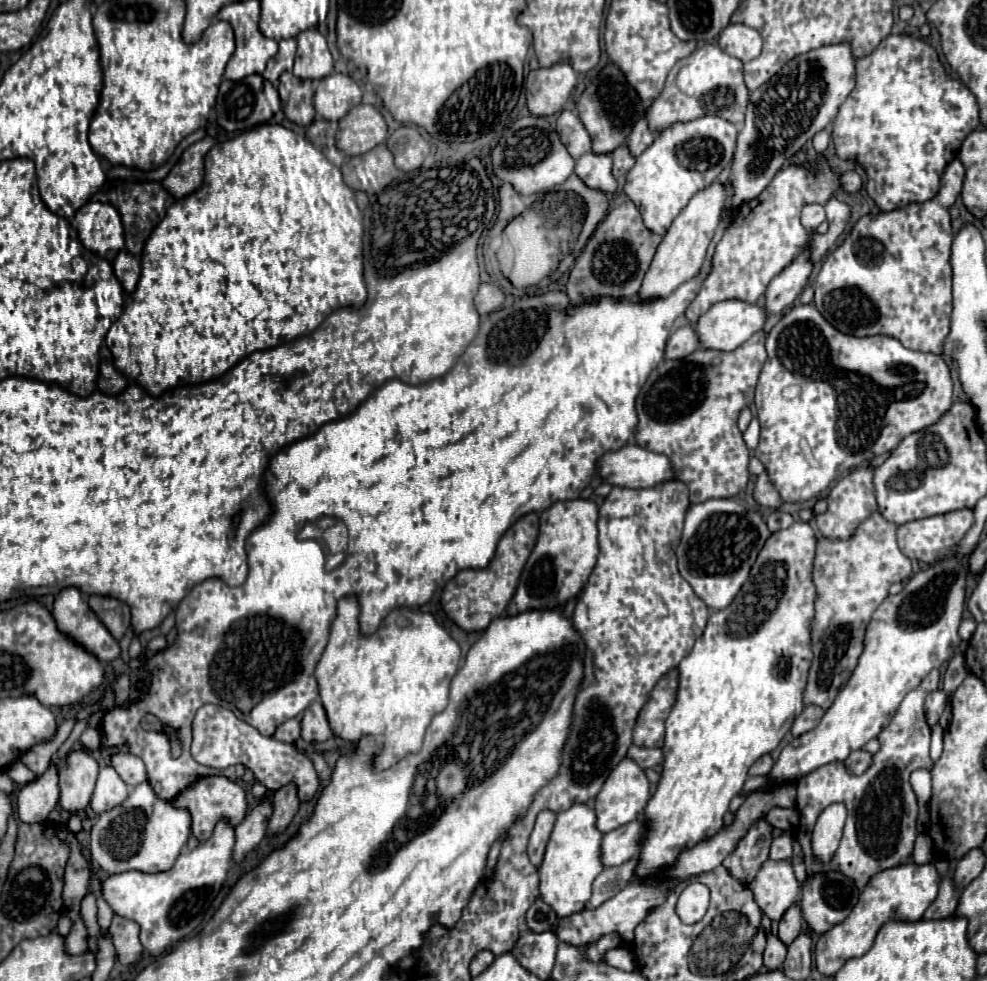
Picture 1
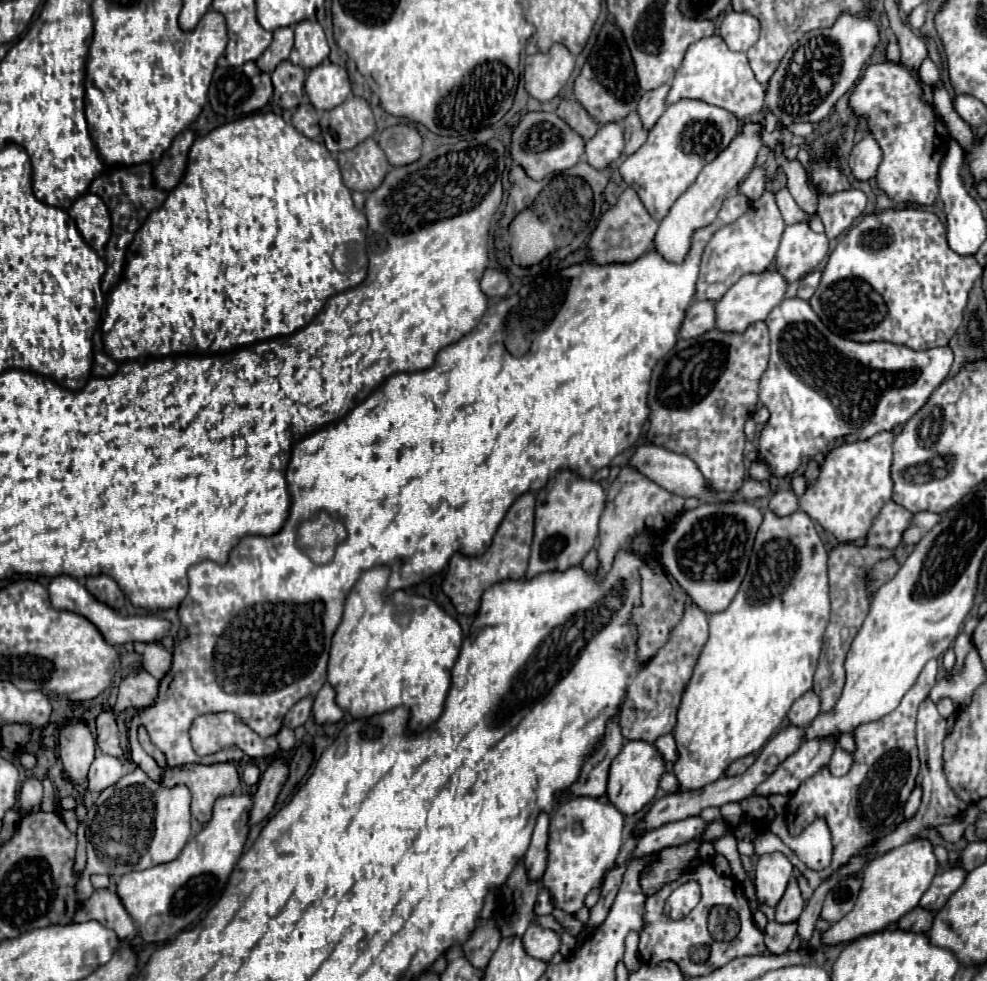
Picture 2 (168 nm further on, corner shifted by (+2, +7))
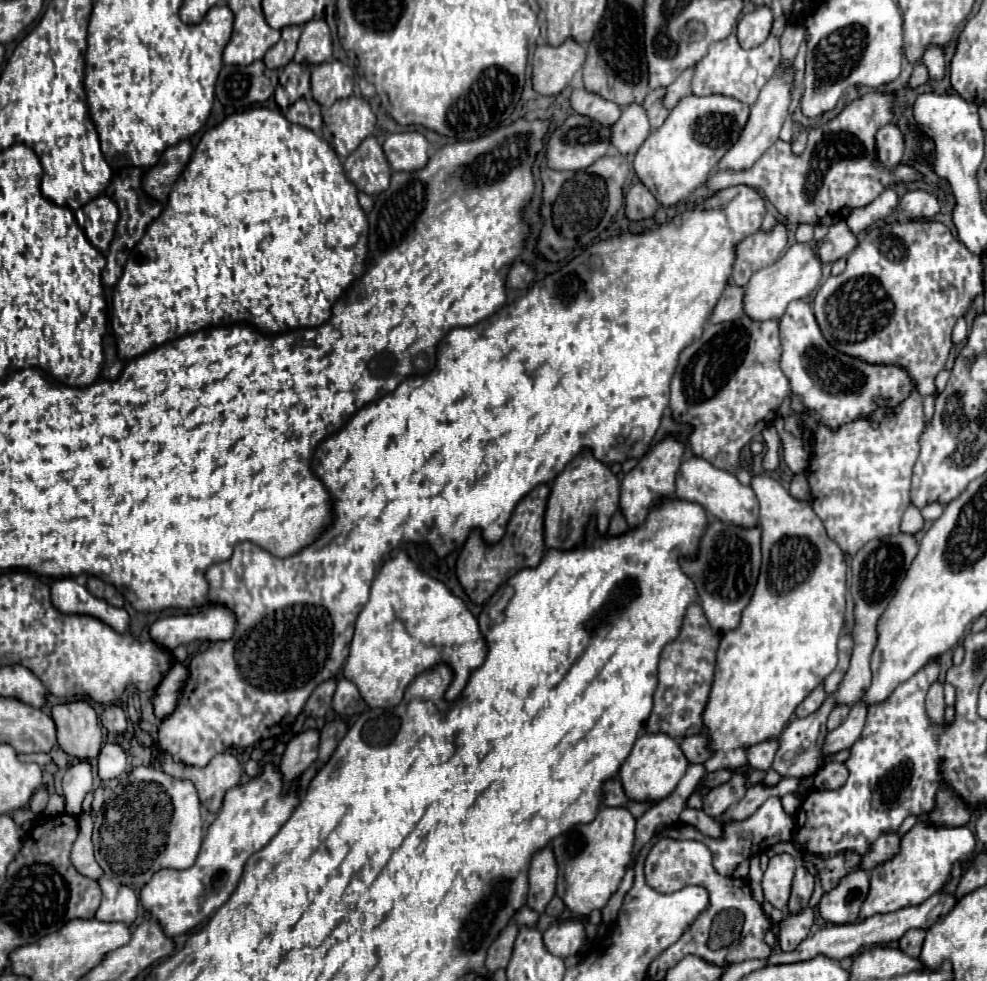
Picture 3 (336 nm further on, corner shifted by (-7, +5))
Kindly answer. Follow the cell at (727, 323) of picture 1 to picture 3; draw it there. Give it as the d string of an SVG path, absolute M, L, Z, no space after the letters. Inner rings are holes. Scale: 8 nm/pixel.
M816 224L816 232L814 238L808 244L794 244L788 248L788 252L774 262L772 266L766 266L758 272L754 272L754 276L750 278L750 282L744 288L744 314L752 320L780 320L782 314L786 312L786 306L792 300L804 298L808 296L816 284L820 282L822 276L822 262L814 256L814 250L818 246L818 242L826 236L828 226L824 224Z

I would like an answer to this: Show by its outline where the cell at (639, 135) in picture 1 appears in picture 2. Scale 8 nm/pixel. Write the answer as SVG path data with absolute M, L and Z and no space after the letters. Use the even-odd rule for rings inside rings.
M663 84L657 90L645 92L643 98L639 100L639 116L647 130L651 130L659 120L659 116L667 110L667 104L665 104L667 92L669 92L669 84Z

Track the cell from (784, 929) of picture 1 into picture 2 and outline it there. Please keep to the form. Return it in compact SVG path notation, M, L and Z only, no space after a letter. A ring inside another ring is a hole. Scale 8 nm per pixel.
M791 878L781 902L775 908L777 910L775 920L781 922L781 924L795 922L801 916L803 906L805 906L805 900L801 898L801 890L799 890L799 884L797 884L797 878Z

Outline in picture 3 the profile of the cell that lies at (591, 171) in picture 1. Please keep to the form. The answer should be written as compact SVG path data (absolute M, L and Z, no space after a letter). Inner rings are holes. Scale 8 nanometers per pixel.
M632 104L624 108L618 122L612 126L610 142L620 154L636 154L638 148L648 138L648 134L650 128L644 108L640 104Z

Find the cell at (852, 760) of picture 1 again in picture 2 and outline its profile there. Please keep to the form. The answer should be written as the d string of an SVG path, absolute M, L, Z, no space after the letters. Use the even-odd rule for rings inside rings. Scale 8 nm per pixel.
M837 746L835 752L833 752L833 756L831 756L831 762L829 762L829 772L833 776L843 776L843 774L849 772L851 764L853 764L853 756Z

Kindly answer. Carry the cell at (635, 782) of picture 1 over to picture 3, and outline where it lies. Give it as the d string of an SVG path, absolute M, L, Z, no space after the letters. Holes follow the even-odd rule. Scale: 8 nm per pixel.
M640 734L632 752L628 754L626 762L622 764L618 778L624 786L624 792L634 802L660 802L670 796L684 776L688 768L688 760L682 756L678 742L666 734Z

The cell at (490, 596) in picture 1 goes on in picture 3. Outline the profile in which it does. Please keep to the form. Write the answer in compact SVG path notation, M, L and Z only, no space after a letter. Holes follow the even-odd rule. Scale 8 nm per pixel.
M540 484L530 494L526 494L518 502L516 510L508 522L506 534L498 544L486 544L478 530L474 530L468 536L464 548L458 556L458 562L456 562L456 576L458 576L458 582L462 584L464 592L468 594L468 598L474 604L482 606L500 588L500 584L504 584L510 576L514 576L516 572L520 572L524 568L536 568L540 564L540 560L544 556L542 520L544 520L548 494L550 494L550 488L546 484Z

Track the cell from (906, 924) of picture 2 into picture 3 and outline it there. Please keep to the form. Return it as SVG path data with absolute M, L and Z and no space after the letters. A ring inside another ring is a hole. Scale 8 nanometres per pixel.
M912 928L912 930L908 930L908 932L900 938L900 948L902 948L904 952L910 952L910 956L920 956L924 938L926 938L926 930Z

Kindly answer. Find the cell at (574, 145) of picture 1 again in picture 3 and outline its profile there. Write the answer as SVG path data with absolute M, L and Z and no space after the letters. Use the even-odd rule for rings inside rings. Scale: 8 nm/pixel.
M578 88L572 92L570 106L576 114L586 116L602 126L612 126L622 114L622 108L618 108L618 104L602 100L598 94L590 94L584 88Z

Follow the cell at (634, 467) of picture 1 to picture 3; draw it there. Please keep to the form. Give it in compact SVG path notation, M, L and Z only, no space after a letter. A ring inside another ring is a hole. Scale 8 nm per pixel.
M692 456L690 460L684 460L676 474L676 498L700 504L710 516L726 524L738 524L746 528L758 524L758 502L754 500L752 504L752 496L754 496L752 488L740 484L736 476L732 476L730 472L718 470L710 462L696 456Z

